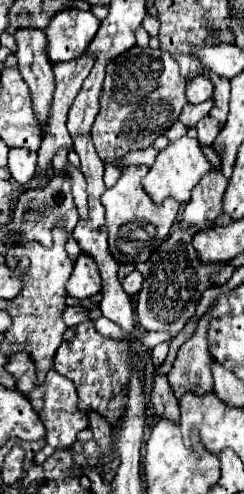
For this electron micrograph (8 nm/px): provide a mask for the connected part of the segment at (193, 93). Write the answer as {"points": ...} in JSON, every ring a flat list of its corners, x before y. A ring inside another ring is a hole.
{"points":[[198,75,198,77,194,77,194,79,188,81,188,93,186,93,186,97,188,97,190,103,202,103,202,101,206,101,206,99,212,97,212,91,214,91,212,81,206,79,204,75]]}

